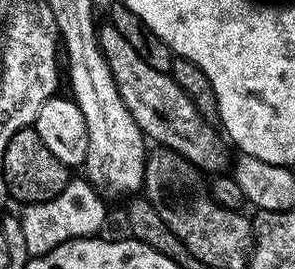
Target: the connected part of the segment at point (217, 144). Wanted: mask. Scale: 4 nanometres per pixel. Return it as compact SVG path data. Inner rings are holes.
M103 24L97 31L99 47L109 64L109 72L117 84L117 92L121 92L121 100L125 100L125 108L129 108L129 116L137 120L144 139L152 143L155 141L160 147L177 152L199 167L200 171L226 171L223 169L226 166L228 169L229 166L228 147L220 131L204 118L202 112L195 107L194 100L171 79L170 73L157 72L157 68L149 68L149 64L145 64L145 60L141 60L141 56L133 52L129 40L125 40L125 36L117 32L117 28Z

